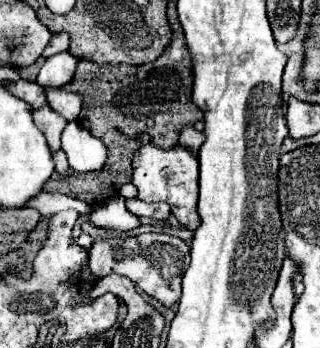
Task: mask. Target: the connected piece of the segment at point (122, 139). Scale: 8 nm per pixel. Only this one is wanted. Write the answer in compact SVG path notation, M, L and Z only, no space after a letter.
M169 48L155 60L143 66L125 64L95 64L79 60L75 80L63 86L67 92L83 96L83 108L77 122L89 130L95 138L105 142L109 160L99 172L59 176L57 172L45 184L45 192L61 192L87 204L101 204L115 196L123 184L131 178L131 158L143 144L157 144L171 148L177 144L179 134L185 126L203 120L203 112L193 104L193 66L191 60L171 60Z

